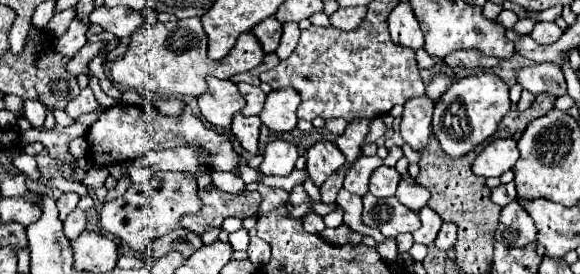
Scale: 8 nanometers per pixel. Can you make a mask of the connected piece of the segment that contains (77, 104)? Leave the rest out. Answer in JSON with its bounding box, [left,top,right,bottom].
[66,87,98,119]

